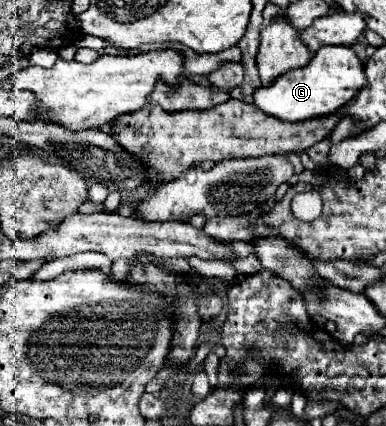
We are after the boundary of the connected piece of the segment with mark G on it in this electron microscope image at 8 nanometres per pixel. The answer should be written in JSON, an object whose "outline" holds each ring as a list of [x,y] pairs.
{"outline":[[[324,46],[312,56],[308,66],[286,72],[268,88],[258,88],[254,92],[254,104],[266,114],[286,122],[322,118],[336,114],[342,106],[354,100],[358,92],[366,88],[366,82],[364,64],[354,54],[354,50],[348,46]]]}

